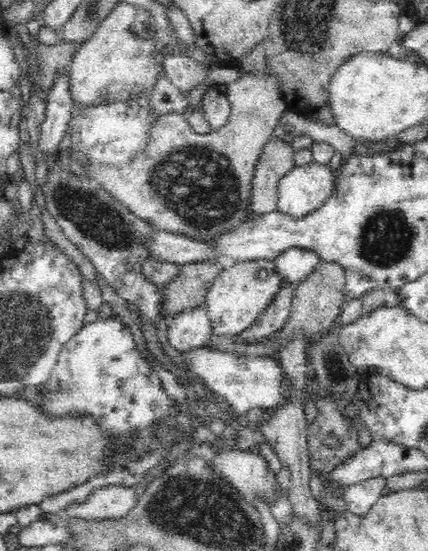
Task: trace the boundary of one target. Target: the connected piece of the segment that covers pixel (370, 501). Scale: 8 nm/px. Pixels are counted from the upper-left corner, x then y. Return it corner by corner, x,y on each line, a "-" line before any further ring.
382,478
361,482
355,486
340,489
340,496
346,501
347,511
364,517
370,508
382,497
381,490
386,486

